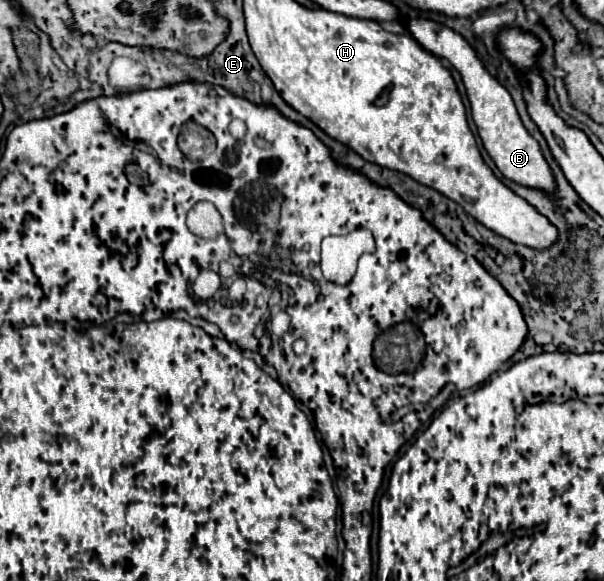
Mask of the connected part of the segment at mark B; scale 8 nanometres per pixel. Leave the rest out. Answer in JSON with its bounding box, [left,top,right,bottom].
[406,19,556,197]

